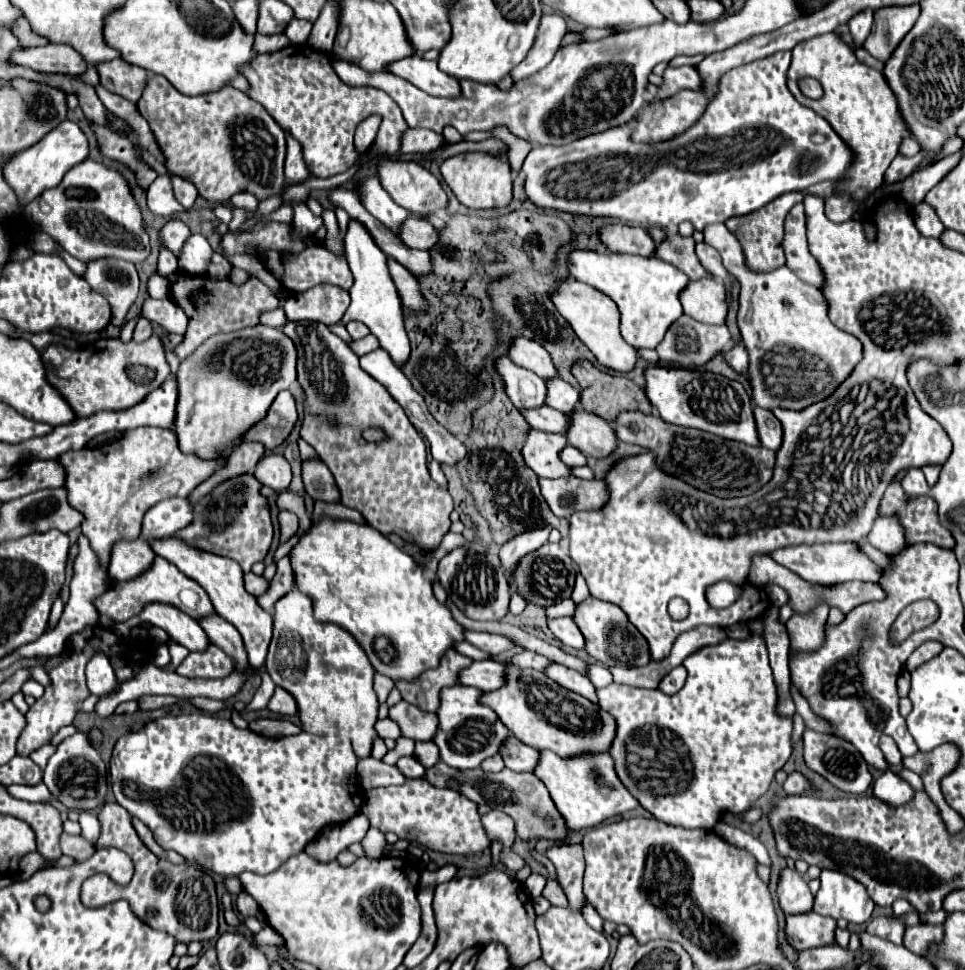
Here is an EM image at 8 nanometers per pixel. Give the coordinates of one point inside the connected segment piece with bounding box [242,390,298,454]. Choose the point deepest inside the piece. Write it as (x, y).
(275, 427)

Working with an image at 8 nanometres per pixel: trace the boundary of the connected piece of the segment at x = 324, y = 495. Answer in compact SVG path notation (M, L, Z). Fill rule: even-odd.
M308 460L302 464L302 478L306 492L320 502L340 502L340 490L324 462L320 460Z

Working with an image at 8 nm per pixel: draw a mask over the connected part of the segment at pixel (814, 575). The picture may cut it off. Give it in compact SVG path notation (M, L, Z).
M856 542L844 544L816 544L816 546L788 546L770 554L778 564L786 566L788 570L796 572L800 578L814 582L814 584L836 584L836 582L878 582L882 576L882 568L872 562Z

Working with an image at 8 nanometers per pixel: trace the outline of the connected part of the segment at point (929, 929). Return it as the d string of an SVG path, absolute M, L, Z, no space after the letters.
M918 924L906 928L904 934L904 946L914 952L914 954L926 954L930 942L938 942L942 938L940 926L930 926L930 924Z

